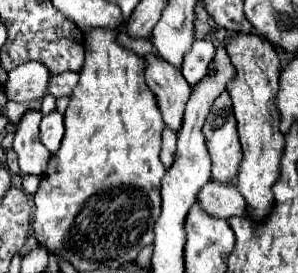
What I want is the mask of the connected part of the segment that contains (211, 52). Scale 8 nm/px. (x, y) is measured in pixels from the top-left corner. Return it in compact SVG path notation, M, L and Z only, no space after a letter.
M195 40L191 50L185 54L181 72L187 82L191 82L191 86L195 86L207 74L207 66L215 58L215 50L217 48L211 40Z

